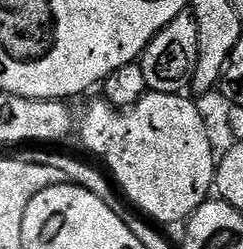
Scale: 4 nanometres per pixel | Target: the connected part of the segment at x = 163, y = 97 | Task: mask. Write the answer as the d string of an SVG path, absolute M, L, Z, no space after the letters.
M147 91L133 106L121 110L116 110L109 100L99 98L87 106L83 116L81 113L76 124L76 132L77 135L82 135L83 146L92 155L103 160L101 163L108 169L121 195L139 213L145 214L159 225L181 225L189 220L191 214L206 201L215 187L216 159L212 145L208 142L204 118L201 117L197 103L189 95Z

